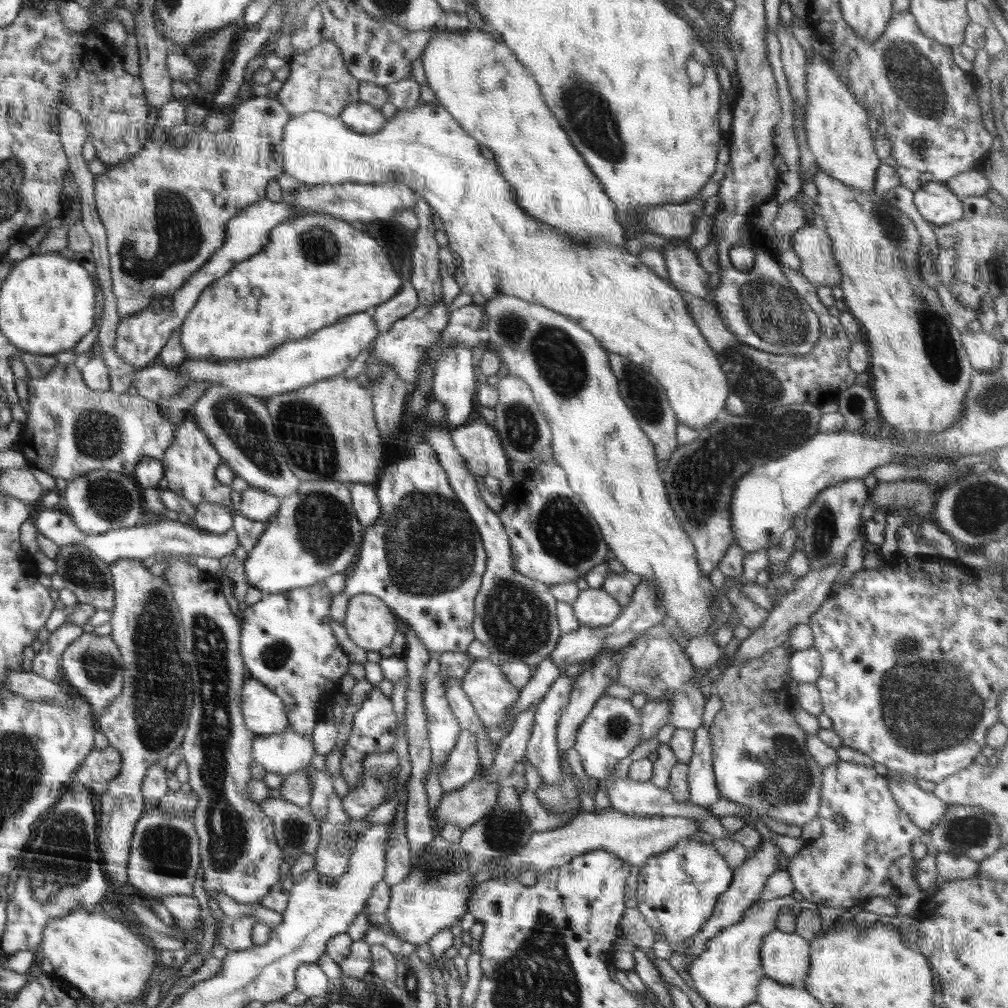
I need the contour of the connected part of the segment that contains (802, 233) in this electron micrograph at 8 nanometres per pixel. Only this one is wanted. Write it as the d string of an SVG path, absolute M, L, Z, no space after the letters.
M805 225L789 236L791 249L800 260L799 271L815 287L834 287L840 282L840 269L833 257L831 238L824 230Z

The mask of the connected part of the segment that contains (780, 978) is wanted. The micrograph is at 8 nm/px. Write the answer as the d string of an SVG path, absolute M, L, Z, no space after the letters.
M775 929L762 937L760 960L764 976L782 985L803 988L810 969L810 944L795 933Z

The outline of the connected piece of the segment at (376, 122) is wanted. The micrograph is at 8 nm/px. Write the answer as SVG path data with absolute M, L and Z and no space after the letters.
M358 101L349 104L340 114L342 122L359 133L372 134L383 128L387 119L381 109L368 103Z

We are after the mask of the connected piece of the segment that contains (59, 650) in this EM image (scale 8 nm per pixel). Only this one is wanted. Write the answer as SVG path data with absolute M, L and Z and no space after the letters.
M66 622L61 624L50 633L42 648L36 651L37 656L32 660L33 671L46 680L65 684L65 672L61 667L62 655L66 648L84 633L82 626Z

